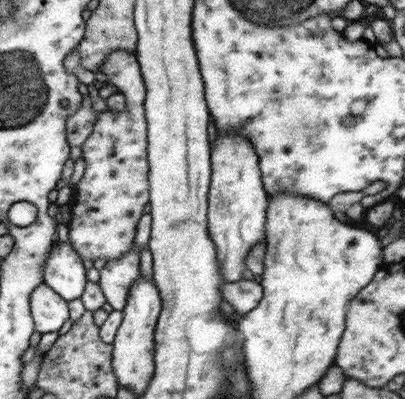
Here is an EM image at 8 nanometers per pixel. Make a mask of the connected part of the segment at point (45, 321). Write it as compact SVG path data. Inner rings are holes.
M46 283L33 291L30 304L31 315L34 316L34 330L40 335L60 331L70 319L70 302Z

